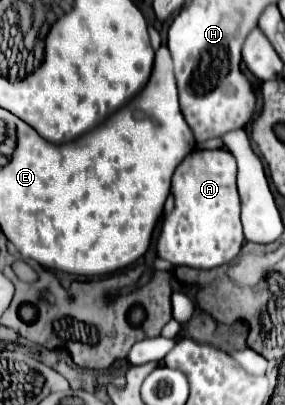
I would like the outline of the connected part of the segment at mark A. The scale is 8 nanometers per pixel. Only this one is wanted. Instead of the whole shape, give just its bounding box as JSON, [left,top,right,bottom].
[157,149,243,269]

